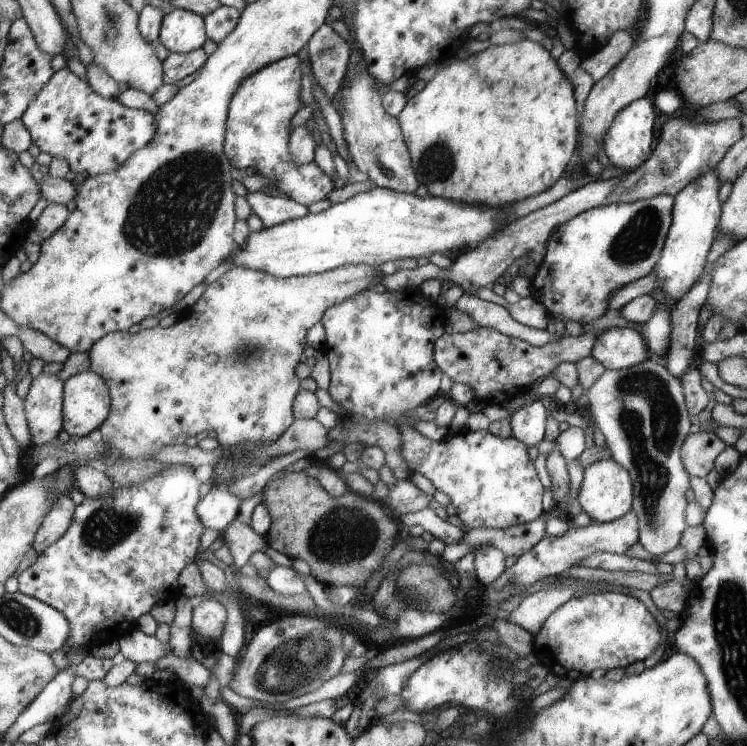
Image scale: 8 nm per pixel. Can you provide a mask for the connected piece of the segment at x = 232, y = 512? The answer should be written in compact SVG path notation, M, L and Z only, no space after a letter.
M213 487L204 496L204 500L200 500L197 508L204 526L217 530L220 534L236 519L242 502L242 499L229 492L228 487Z

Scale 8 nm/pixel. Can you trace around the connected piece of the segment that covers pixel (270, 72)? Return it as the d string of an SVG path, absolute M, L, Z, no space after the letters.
M298 54L278 59L247 76L231 100L225 153L238 170L264 176L292 200L309 205L330 195L334 190L334 182L324 174L316 161L295 165L288 152L290 120L300 108L300 78L302 64Z

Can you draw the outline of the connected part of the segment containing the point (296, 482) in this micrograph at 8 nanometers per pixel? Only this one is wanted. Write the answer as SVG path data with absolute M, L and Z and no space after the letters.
M304 471L300 472L288 472L287 474L276 474L272 480L269 480L264 490L264 504L268 506L268 512L270 512L271 526L268 530L268 534L265 536L265 540L274 550L282 553L290 559L306 560L311 566L312 576L315 577L316 581L319 581L322 585L332 585L336 587L344 586L360 586L363 588L364 582L380 568L380 562L384 560L384 556L390 553L390 546L396 544L398 540L398 522L390 516L390 510L384 508L381 502L374 502L374 498L370 499L362 494L356 493L352 489L347 489L342 496L330 496L328 492L320 485L320 482L316 478L307 476Z

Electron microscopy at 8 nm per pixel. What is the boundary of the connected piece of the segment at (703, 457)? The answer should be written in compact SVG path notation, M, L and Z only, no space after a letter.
M695 430L684 439L683 463L692 476L706 477L714 466L714 460L727 444L714 431Z

